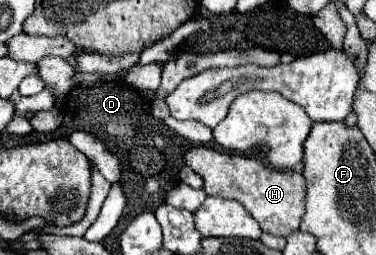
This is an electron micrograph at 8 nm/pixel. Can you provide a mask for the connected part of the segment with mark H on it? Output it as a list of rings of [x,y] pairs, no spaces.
[[[193,146],[185,152],[185,164],[203,178],[207,196],[233,198],[259,222],[263,232],[287,238],[299,230],[301,216],[305,214],[305,178],[293,170],[275,170],[263,164],[257,156],[221,154],[205,146]]]

